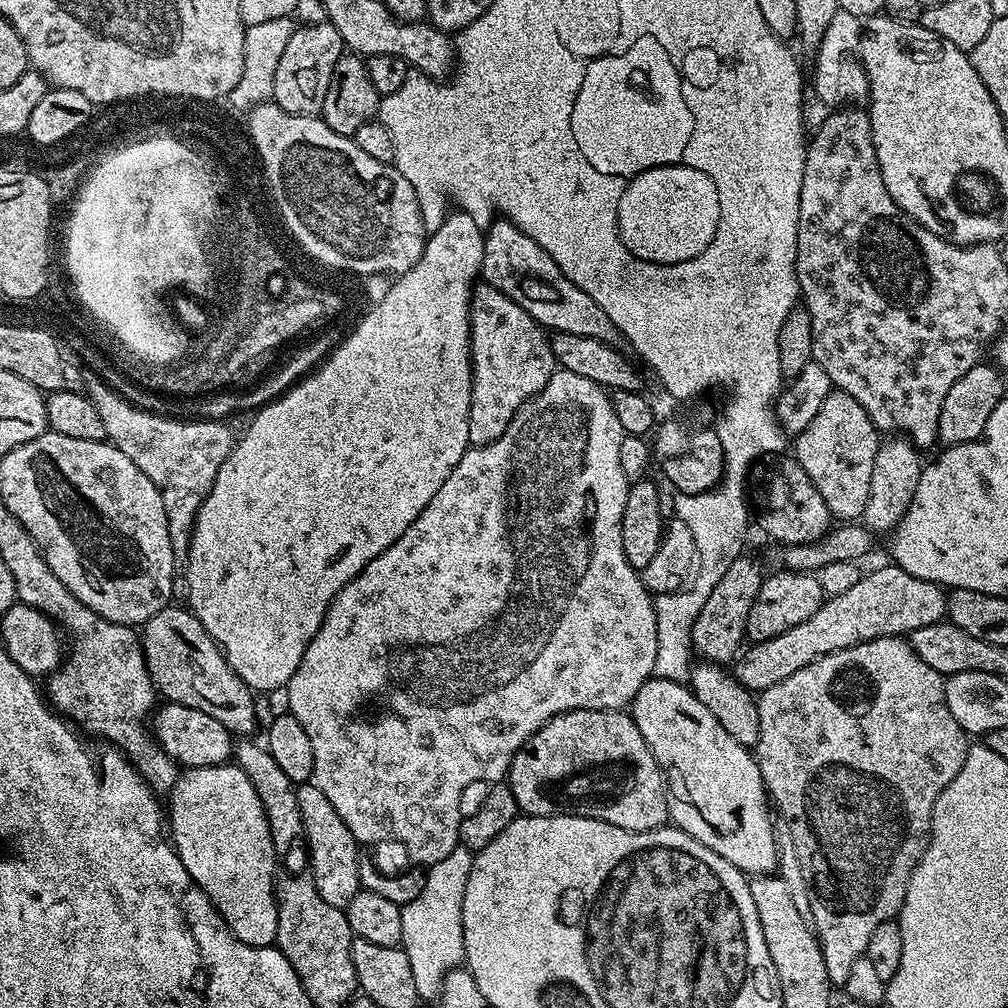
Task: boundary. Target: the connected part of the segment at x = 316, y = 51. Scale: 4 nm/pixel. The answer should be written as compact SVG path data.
M325 22L297 27L274 72L271 99L290 114L320 116L324 111L326 90L330 90L334 62L338 62L338 58L345 55L345 52L342 38L333 24Z

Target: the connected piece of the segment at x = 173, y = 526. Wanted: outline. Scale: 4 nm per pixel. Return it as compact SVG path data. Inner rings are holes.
M100 380L87 381L86 395L106 425L108 440L158 486L166 506L172 549L177 557L187 557L198 510L210 494L220 467L232 453L231 430L216 420L167 420L164 416L155 416L144 408L135 408Z

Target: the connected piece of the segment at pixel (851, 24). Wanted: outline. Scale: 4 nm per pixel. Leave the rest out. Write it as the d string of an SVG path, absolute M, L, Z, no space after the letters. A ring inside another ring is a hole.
M838 11L831 19L830 26L823 35L821 44L814 49L816 55L816 77L810 84L816 87L815 98L821 105L836 110L841 106L860 106L869 99L866 70L860 61L861 17L849 12Z

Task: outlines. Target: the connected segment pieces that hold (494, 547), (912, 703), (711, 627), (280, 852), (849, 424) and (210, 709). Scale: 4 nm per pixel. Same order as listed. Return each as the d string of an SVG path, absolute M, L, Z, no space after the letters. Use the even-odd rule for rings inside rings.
M557 367L553 372L550 382L542 388L537 396L533 396L523 408L518 410L518 414L510 422L510 426L498 438L490 444L478 444L469 446L462 454L462 462L454 466L450 478L442 482L442 490L430 498L430 506L418 514L416 521L374 562L370 562L362 570L362 574L355 576L342 590L332 599L328 606L328 613L310 646L306 646L306 654L302 654L302 662L298 662L298 670L294 670L292 677L288 679L286 693L288 692L287 711L291 712L298 722L306 729L306 734L310 734L310 744L314 746L314 770L312 771L312 780L330 798L334 805L334 810L338 810L342 820L354 834L357 844L367 846L367 844L376 844L379 840L397 840L404 844L408 851L408 856L412 859L411 863L416 866L430 866L434 862L442 862L450 850L454 850L460 844L460 822L462 811L460 812L460 803L464 800L464 791L472 783L480 784L483 780L487 782L500 782L507 777L508 768L512 765L512 759L518 754L518 750L524 747L528 741L539 730L539 728L551 718L563 712L570 710L624 710L631 705L632 699L638 694L638 690L646 681L653 679L654 676L654 658L658 658L658 622L656 621L656 606L653 593L648 591L644 581L641 579L641 573L626 558L626 550L622 550L622 514L626 510L626 494L628 493L628 479L622 474L622 465L618 462L618 446L622 446L622 438L625 432L622 430L622 422L618 422L616 407L612 404L612 396L609 389L602 387L598 382L590 378L582 378L582 374L570 374L570 370Z
M883 636L870 642L855 644L837 652L826 654L802 670L790 674L781 684L775 684L759 693L758 722L760 733L754 749L756 765L764 779L765 789L771 803L780 807L783 819L786 821L796 843L796 852L804 865L805 873L810 877L812 894L812 928L820 939L822 958L826 958L826 970L830 974L830 982L834 986L843 986L850 974L850 966L864 955L866 946L870 946L870 934L874 934L882 922L896 920L900 908L906 898L906 886L910 882L912 872L918 866L922 854L928 848L928 834L932 831L932 811L934 802L938 802L938 794L954 782L954 774L962 770L962 762L966 762L966 754L970 747L969 737L962 726L954 720L947 706L945 677L934 670L934 666L926 666L918 654L914 654L911 643L902 636Z
M742 554L734 562L730 562L730 569L726 570L721 582L714 586L713 593L706 598L701 613L695 619L691 638L693 653L697 657L706 662L723 664L737 657L746 640L746 622L750 606L754 606L754 598L758 598L758 590L764 578L765 573L760 572L759 562L751 560L748 554Z
M252 738L241 740L244 741L241 744L239 741L234 748L235 763L239 764L240 769L250 778L250 782L258 790L260 801L264 803L264 813L268 818L270 834L276 847L277 857L283 858L283 867L285 864L286 867L292 868L296 864L295 858L288 856L284 860L284 855L287 852L294 851L296 839L299 841L304 835L302 810L298 810L297 785L293 784L290 778L286 778L286 773L282 770L282 766L278 766L278 762L274 762L274 754L270 754L263 743L255 744Z
M834 390L822 402L814 422L806 426L795 437L794 458L806 470L810 482L822 494L829 513L837 516L837 521L852 522L863 517L866 502L870 498L870 474L874 474L874 458L882 443L870 414L858 406L850 394Z
M169 606L158 610L154 618L150 618L142 626L142 643L144 645L144 664L148 667L148 673L152 678L152 683L156 686L156 691L165 701L173 704L182 704L185 708L202 710L210 714L210 718L218 718L222 726L226 726L233 734L252 734L256 728L256 708L252 705L254 693L242 678L230 666L230 662L224 657L224 652L219 644L212 639L198 622L198 618L187 607Z

